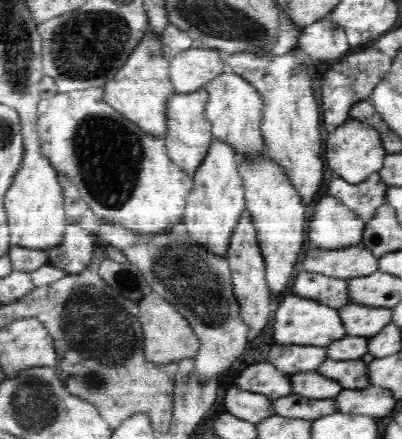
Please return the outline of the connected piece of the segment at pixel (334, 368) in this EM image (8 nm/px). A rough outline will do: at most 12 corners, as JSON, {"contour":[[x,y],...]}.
{"contour":[[361,358],[327,359],[319,372],[344,389],[369,386]]}

